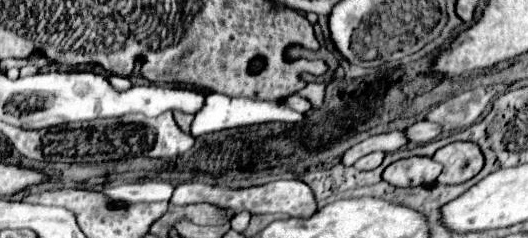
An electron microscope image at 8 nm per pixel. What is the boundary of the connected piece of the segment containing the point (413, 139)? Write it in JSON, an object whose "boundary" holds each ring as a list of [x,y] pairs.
{"boundary":[[[417,121],[413,125],[409,125],[405,129],[405,137],[409,143],[415,143],[415,145],[423,145],[423,143],[429,143],[431,139],[435,139],[437,135],[441,133],[441,129],[437,129],[437,125],[429,123],[429,121]]]}

